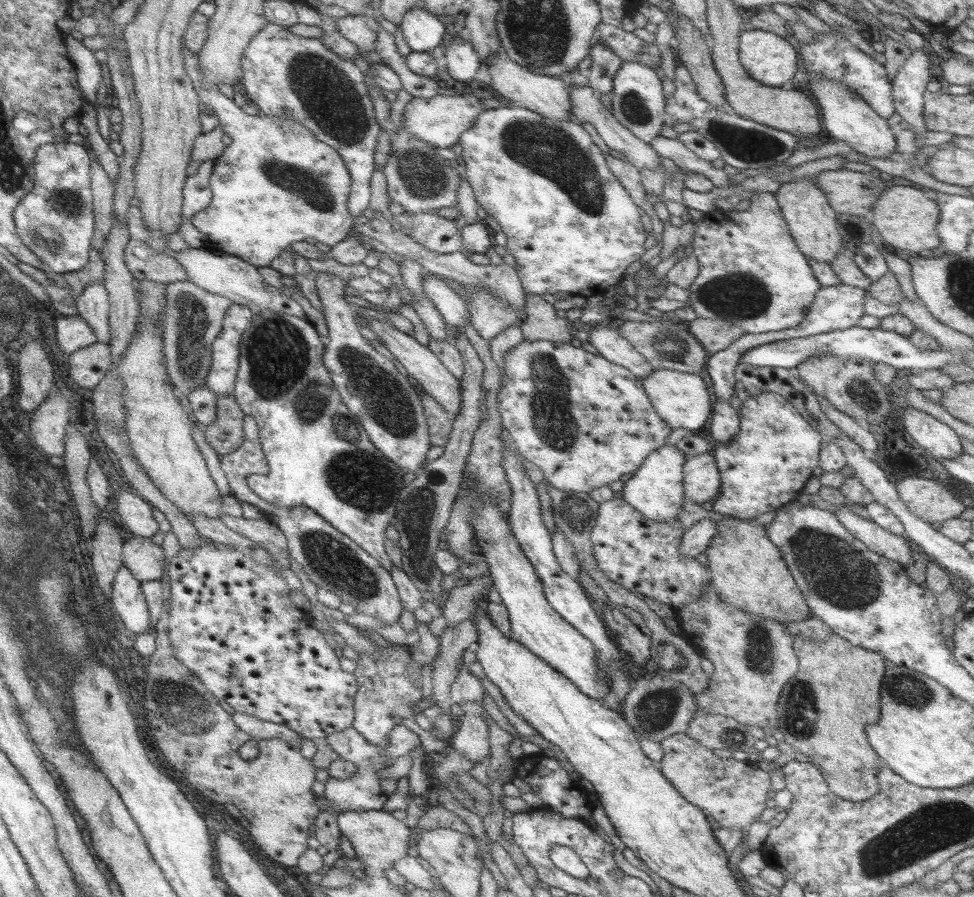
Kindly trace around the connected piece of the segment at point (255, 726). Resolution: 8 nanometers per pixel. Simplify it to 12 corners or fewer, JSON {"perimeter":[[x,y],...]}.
{"perimeter":[[232,715],[238,728],[254,740],[281,738],[302,740],[301,734],[286,725],[255,716]]}

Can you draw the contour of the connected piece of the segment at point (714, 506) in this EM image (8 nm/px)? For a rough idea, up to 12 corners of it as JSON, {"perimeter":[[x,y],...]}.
{"perimeter":[[777,392],[716,444],[712,511],[753,522],[797,500],[823,437]]}

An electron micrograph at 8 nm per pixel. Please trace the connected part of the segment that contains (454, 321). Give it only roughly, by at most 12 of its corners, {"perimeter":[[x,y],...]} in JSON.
{"perimeter":[[430,276],[423,292],[445,324],[464,327],[467,302],[446,280]]}

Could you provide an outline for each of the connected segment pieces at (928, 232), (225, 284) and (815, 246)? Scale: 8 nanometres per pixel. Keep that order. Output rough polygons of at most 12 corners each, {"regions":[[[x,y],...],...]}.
{"regions":[[[888,188],[869,215],[893,251],[934,254],[940,208],[925,190]],[[186,247],[187,282],[260,311],[305,318],[289,293],[267,290],[258,267]],[[814,178],[775,196],[807,259],[830,265],[843,253],[837,214]]]}

